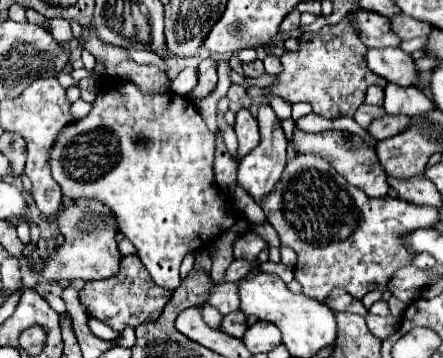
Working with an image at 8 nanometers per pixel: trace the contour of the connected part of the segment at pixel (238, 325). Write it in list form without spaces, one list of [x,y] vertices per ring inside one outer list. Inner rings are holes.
[[[232,312],[232,314],[222,316],[220,330],[234,338],[242,338],[242,334],[246,332],[246,316],[242,312]]]

